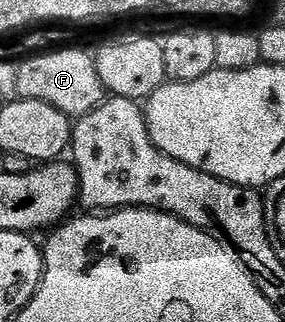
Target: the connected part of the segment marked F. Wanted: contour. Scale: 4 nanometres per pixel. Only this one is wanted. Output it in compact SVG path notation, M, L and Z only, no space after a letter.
M59 48L56 52L43 52L40 56L18 61L16 74L18 99L49 102L49 106L72 118L89 114L105 99L95 57L83 48Z

